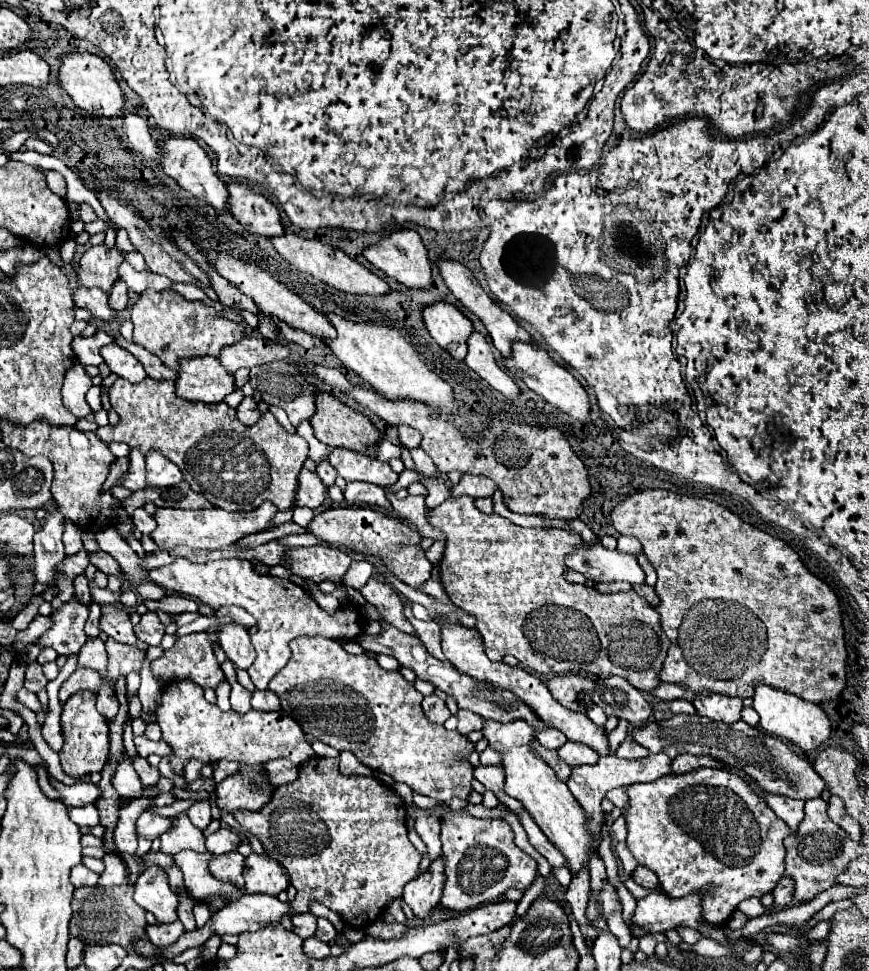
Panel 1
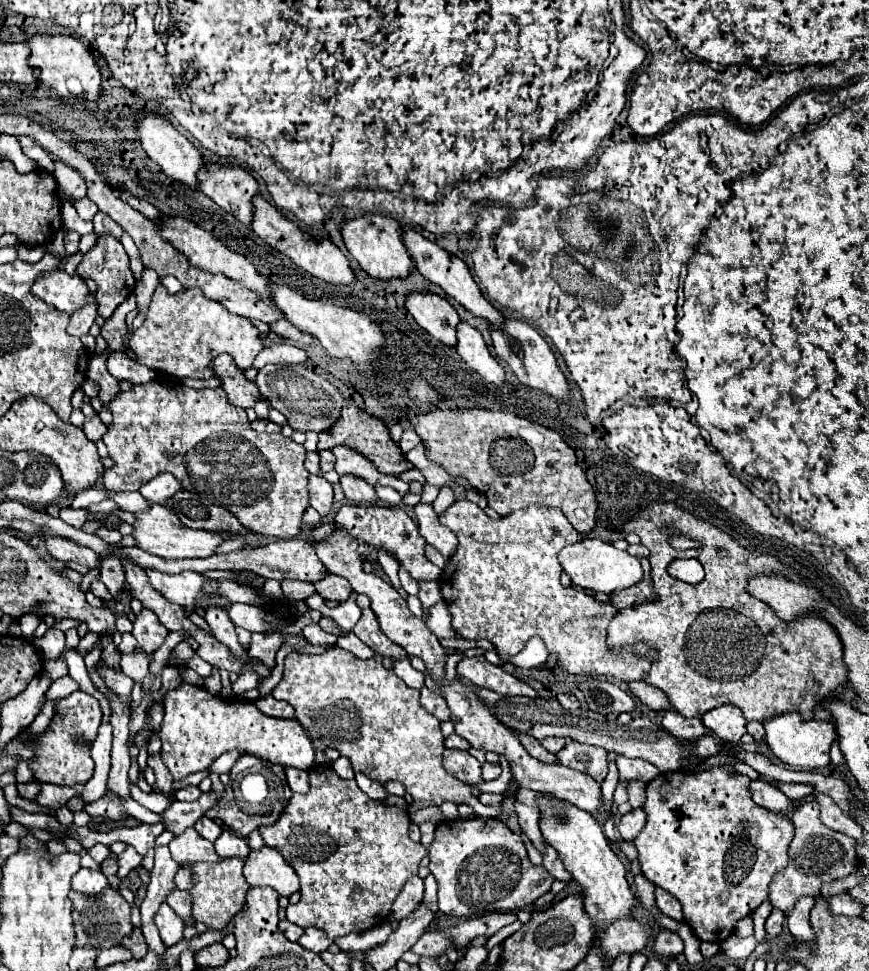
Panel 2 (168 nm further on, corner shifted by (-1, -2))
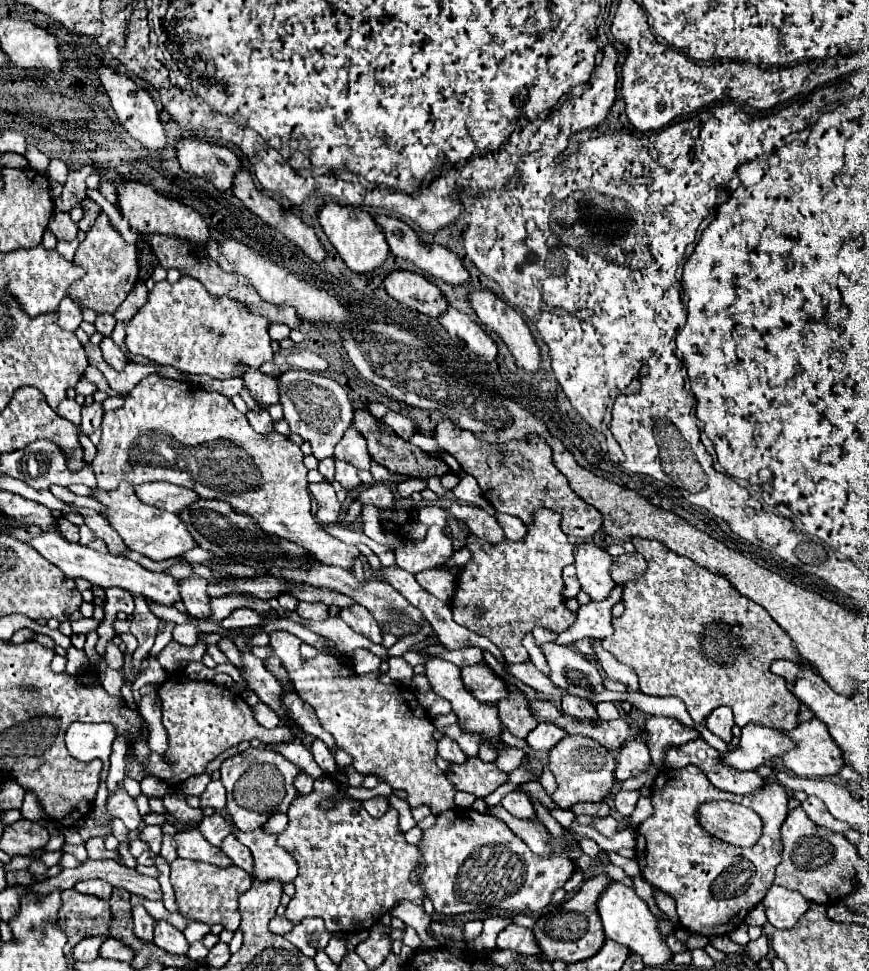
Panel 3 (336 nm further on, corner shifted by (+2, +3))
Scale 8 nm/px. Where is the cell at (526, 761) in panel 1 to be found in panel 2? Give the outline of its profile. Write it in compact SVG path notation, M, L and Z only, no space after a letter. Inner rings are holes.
M538 797L536 799L540 809L540 831L548 845L552 845L564 867L570 871L572 879L582 887L584 891L584 909L590 917L600 919L602 923L610 925L616 919L628 917L634 907L634 895L630 891L630 885L626 881L626 869L622 861L614 855L614 851L608 845L608 839L602 833L600 823L586 811L578 809L576 805L556 799L554 797Z

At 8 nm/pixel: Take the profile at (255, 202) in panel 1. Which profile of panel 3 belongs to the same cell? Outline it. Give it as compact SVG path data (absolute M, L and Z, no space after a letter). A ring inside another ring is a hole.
M179 138L175 152L185 172L205 178L221 192L231 192L233 174L241 166L235 152L221 144L211 144L197 138Z

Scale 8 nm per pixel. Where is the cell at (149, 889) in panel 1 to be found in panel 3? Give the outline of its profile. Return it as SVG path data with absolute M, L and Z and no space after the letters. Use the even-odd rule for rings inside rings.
M159 920L155 924L155 944L169 954L185 954L189 950L189 942L185 940L183 932L173 928L165 920Z

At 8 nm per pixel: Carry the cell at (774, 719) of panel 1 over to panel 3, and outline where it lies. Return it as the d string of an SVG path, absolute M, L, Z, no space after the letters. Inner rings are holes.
M819 718L801 722L787 734L797 744L797 748L783 756L785 766L793 774L801 778L825 778L839 774L845 766L843 750L835 744L827 726Z

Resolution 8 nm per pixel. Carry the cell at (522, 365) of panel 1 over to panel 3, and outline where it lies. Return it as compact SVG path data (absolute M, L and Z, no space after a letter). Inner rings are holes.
M473 288L469 292L469 304L475 310L475 314L479 316L481 324L485 324L487 328L491 328L493 332L497 332L503 338L503 342L511 350L511 354L515 358L515 364L519 368L523 368L527 372L537 372L539 370L541 356L539 356L539 348L537 348L537 344L533 340L533 334L531 334L529 326L525 324L525 320L509 304L505 304L501 298L497 298L489 288Z

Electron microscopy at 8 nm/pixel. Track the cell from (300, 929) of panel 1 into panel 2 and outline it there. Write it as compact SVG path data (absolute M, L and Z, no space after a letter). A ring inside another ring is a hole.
M284 919L284 921L280 921L280 931L286 935L286 939L290 939L290 941L298 941L300 939L300 935L304 933L304 929L302 927L298 927L298 925L294 925L294 923L290 923L288 919Z

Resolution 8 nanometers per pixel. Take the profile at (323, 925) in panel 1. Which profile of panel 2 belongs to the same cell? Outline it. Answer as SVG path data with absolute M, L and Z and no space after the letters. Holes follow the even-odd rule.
M308 927L298 941L302 943L302 947L306 947L306 949L310 949L314 953L320 953L320 951L328 949L330 943L332 943L328 939L328 935L322 929L318 929L318 927Z

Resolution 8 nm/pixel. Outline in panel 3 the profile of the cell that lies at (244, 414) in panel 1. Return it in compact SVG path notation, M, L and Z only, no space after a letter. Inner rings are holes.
M249 410L245 416L247 416L247 420L249 420L249 424L251 424L251 428L253 428L255 432L267 434L267 432L273 430L273 420L271 420L271 416L269 416L267 410L259 410L259 412Z

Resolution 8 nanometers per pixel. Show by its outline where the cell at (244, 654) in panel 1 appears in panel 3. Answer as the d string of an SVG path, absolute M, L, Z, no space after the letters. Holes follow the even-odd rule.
M191 574L189 578L179 580L179 594L181 600L187 608L187 612L195 618L207 618L209 616L209 598L205 598L205 590L207 590L207 580Z

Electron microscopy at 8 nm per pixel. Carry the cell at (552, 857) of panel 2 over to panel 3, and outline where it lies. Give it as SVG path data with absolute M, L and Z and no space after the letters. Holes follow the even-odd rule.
M491 806L491 808L487 808L487 814L503 820L503 822L513 830L513 834L517 834L535 854L539 854L539 856L549 856L549 852L551 852L551 846L549 846L549 842L547 842L549 832L547 832L547 828L545 828L541 822L517 820L515 816L507 814L501 806Z

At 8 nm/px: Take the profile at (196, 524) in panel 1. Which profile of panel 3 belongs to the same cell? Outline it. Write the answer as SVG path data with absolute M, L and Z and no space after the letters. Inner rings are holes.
M121 482L119 488L115 488L111 492L101 490L101 488L93 488L91 498L99 500L105 506L103 516L115 528L115 532L121 536L123 544L129 550L135 550L135 552L139 552L139 554L155 560L155 562L163 562L163 560L175 558L175 556L179 556L179 554L183 554L195 546L191 540L191 534L185 530L185 524L181 522L179 516L141 504L133 486L127 482Z

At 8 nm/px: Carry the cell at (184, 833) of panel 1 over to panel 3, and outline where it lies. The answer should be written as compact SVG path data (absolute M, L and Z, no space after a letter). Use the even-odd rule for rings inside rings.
M197 828L175 834L175 842L179 844L179 850L177 850L179 858L187 858L193 862L207 862L207 864L221 866L221 868L227 868L233 864L219 848L211 846Z

